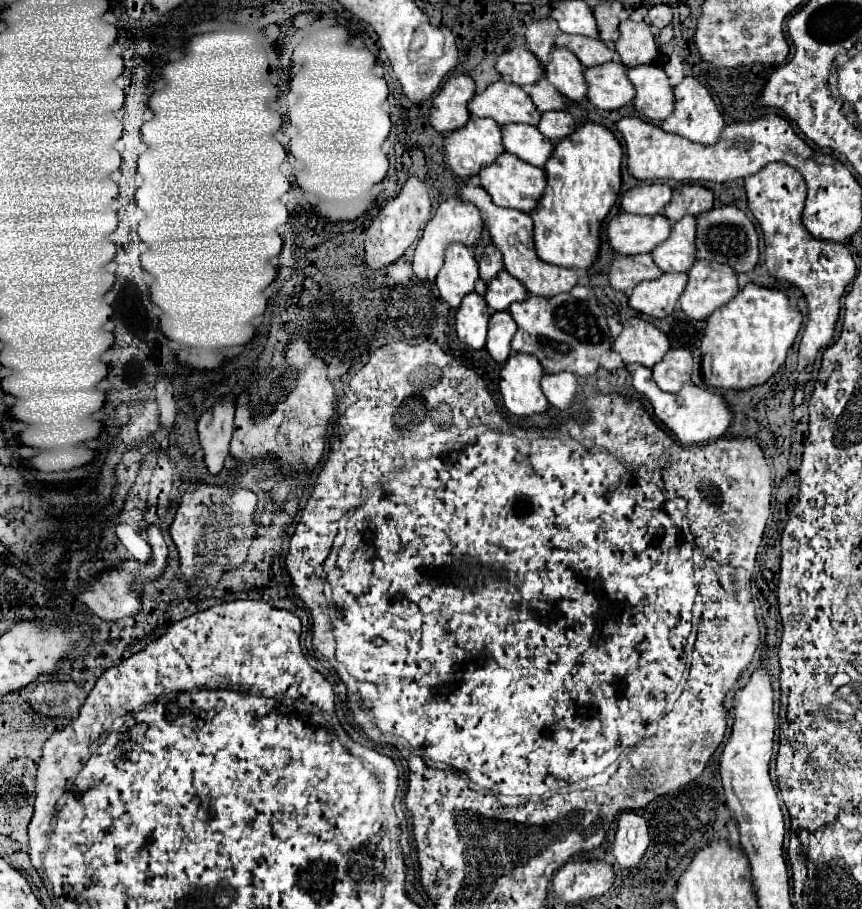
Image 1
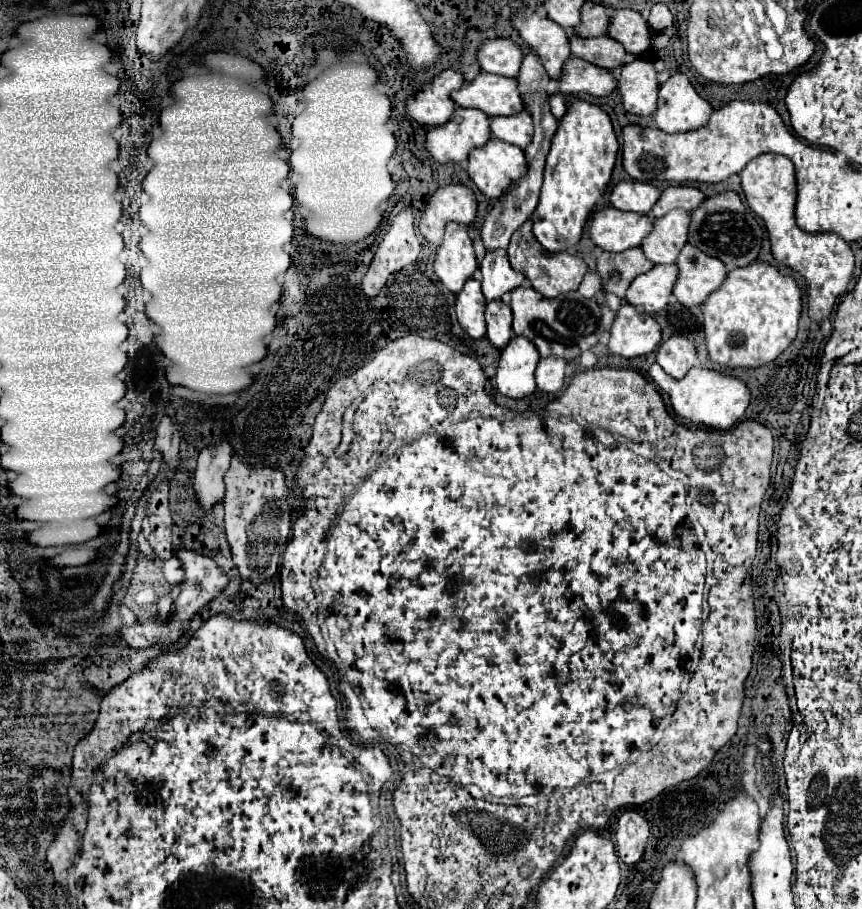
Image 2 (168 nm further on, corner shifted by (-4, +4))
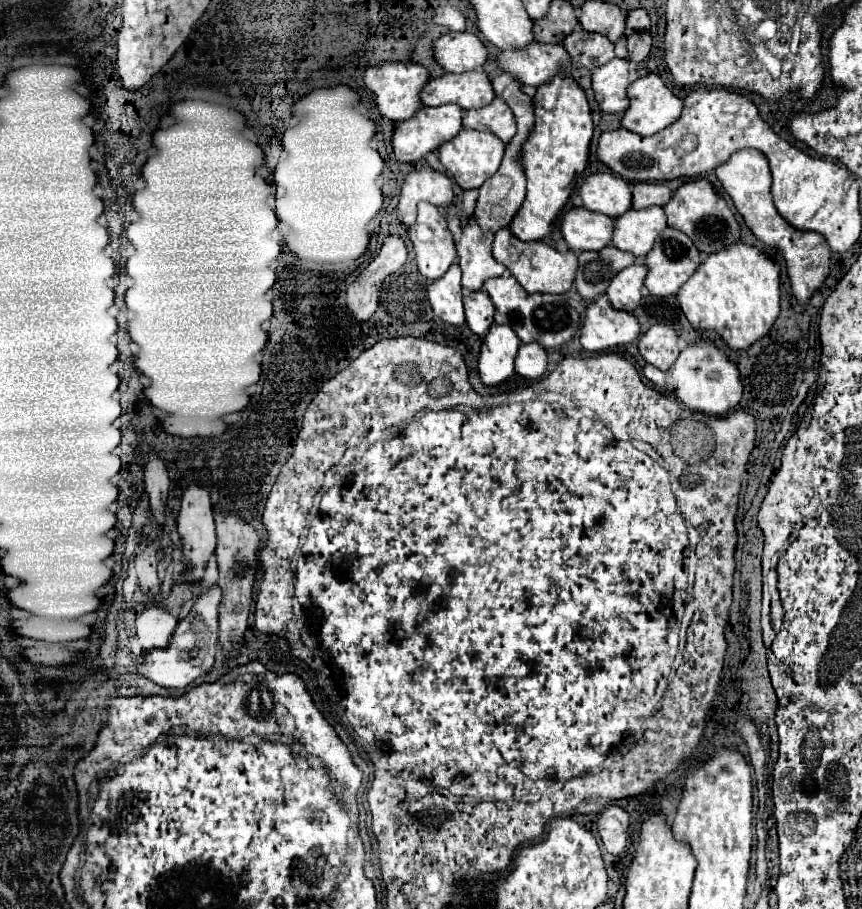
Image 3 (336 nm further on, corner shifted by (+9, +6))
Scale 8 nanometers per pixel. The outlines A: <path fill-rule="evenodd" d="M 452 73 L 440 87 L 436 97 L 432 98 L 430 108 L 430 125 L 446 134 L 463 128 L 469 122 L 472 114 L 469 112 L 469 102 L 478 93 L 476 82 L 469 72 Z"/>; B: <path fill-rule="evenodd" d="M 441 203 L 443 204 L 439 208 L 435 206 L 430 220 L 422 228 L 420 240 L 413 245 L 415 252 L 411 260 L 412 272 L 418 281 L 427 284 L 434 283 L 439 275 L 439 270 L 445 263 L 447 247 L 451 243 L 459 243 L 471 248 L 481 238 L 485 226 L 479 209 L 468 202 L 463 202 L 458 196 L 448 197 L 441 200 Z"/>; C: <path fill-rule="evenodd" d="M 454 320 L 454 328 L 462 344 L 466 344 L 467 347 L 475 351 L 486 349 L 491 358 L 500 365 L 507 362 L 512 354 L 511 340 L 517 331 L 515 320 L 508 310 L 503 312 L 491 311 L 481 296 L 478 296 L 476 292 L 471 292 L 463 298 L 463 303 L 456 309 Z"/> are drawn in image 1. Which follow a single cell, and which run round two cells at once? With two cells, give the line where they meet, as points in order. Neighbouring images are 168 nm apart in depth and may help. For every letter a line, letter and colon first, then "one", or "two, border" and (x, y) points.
A: one
B: one
C: two, border (491, 311), (485, 335), (485, 348)

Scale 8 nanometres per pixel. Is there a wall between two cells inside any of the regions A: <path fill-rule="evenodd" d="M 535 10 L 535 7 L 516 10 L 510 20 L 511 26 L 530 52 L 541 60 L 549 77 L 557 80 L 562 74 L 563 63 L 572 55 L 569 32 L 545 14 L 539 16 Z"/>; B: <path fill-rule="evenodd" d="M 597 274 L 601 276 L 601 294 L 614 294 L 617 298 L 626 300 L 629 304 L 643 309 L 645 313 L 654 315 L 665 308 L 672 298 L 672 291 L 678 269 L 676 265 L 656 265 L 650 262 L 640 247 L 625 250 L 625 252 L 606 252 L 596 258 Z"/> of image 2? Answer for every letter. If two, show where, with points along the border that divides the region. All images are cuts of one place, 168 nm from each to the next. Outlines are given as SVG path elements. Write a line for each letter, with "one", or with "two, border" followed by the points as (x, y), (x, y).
A: one
B: two, border (656, 265), (641, 273), (626, 288), (625, 297)

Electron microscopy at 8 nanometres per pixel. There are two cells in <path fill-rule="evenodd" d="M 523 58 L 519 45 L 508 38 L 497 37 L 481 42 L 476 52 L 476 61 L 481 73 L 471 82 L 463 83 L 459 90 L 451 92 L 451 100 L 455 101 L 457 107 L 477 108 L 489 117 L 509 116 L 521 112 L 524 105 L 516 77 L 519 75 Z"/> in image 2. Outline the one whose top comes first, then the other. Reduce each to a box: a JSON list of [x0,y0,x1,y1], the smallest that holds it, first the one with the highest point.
[[476,37,524,78],[450,72,524,117]]

